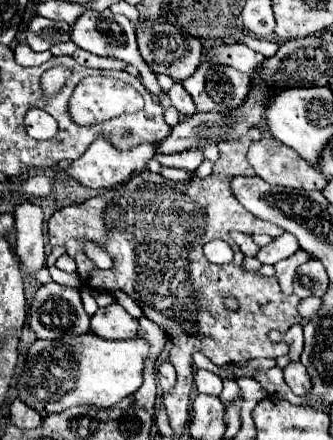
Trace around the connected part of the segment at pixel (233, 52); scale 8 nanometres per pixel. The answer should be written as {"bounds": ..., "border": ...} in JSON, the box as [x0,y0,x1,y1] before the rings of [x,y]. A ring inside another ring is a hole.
{"bounds":[207,44,265,74],"border":[[[245,44],[213,46],[209,50],[207,58],[211,58],[211,62],[221,62],[223,66],[231,66],[231,68],[237,68],[237,70],[247,72],[247,74],[251,74],[253,68],[257,68],[257,64],[261,64],[265,60],[265,56],[257,54],[255,50],[247,48]]]}

